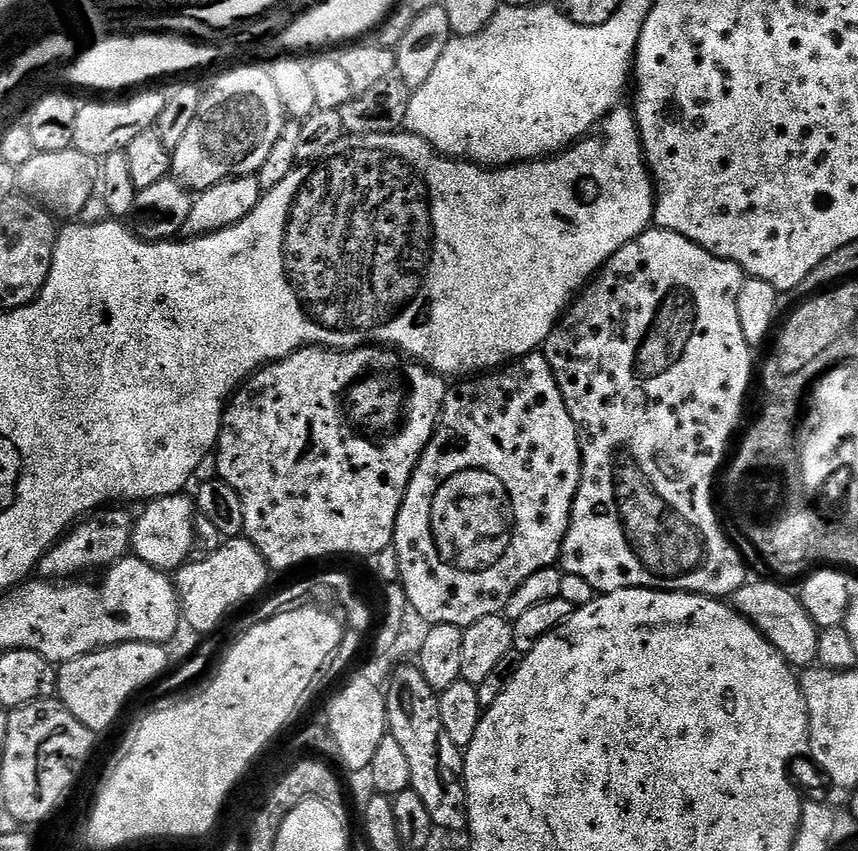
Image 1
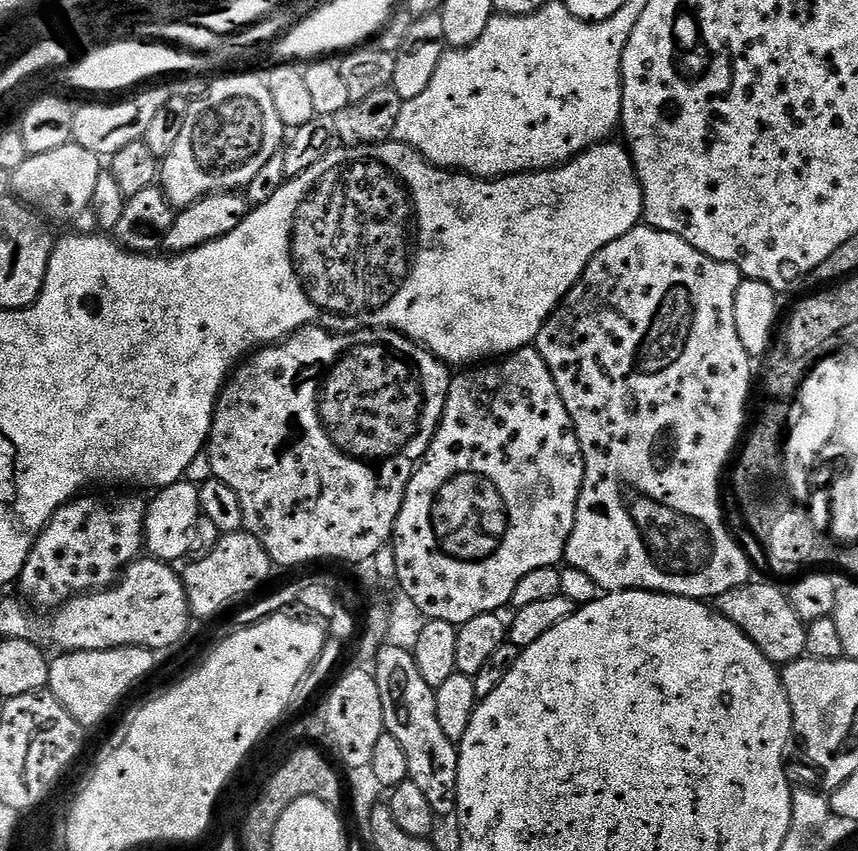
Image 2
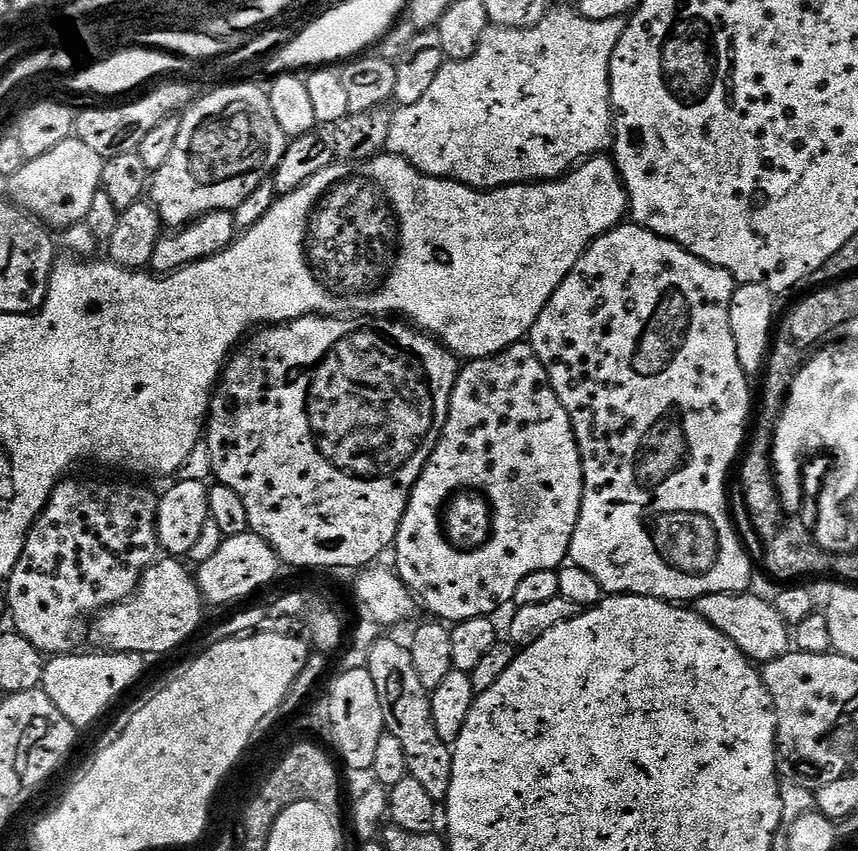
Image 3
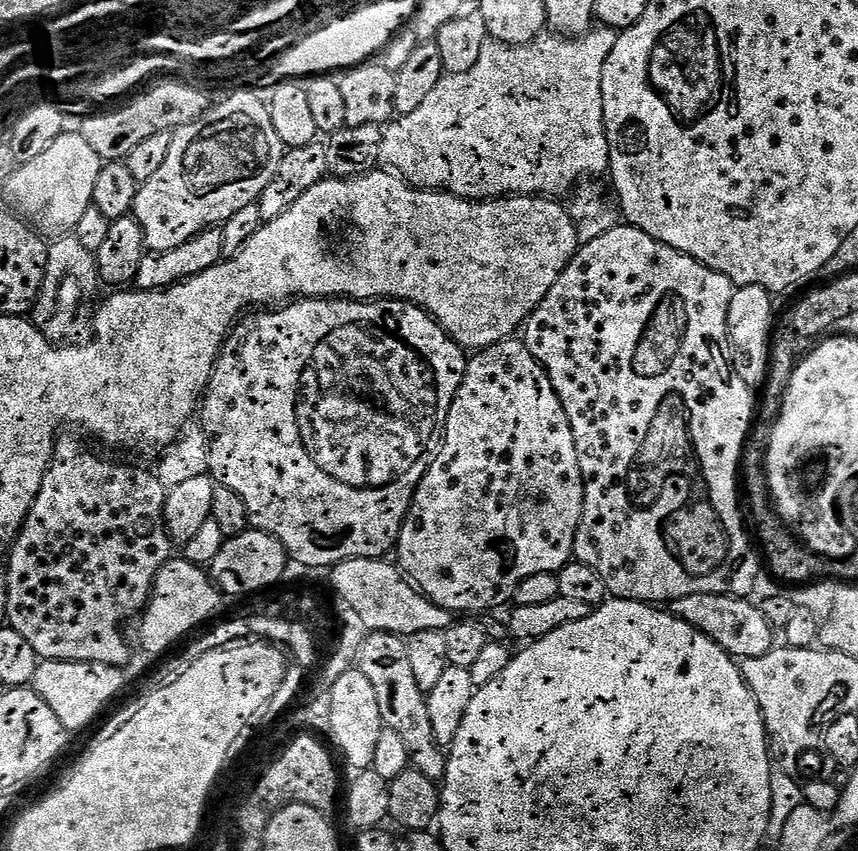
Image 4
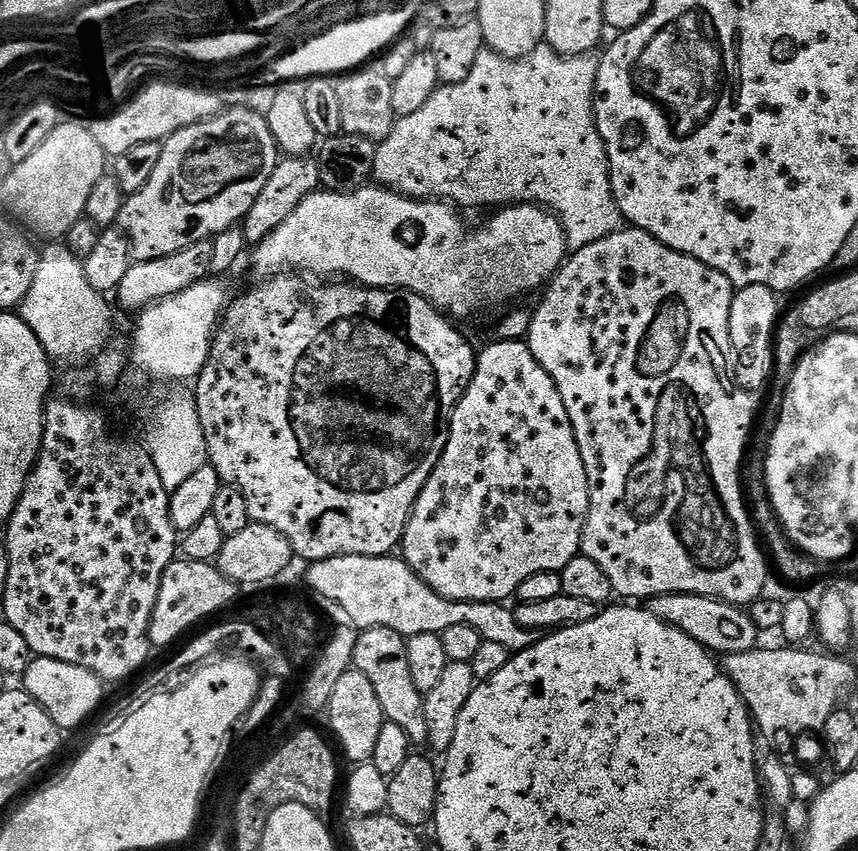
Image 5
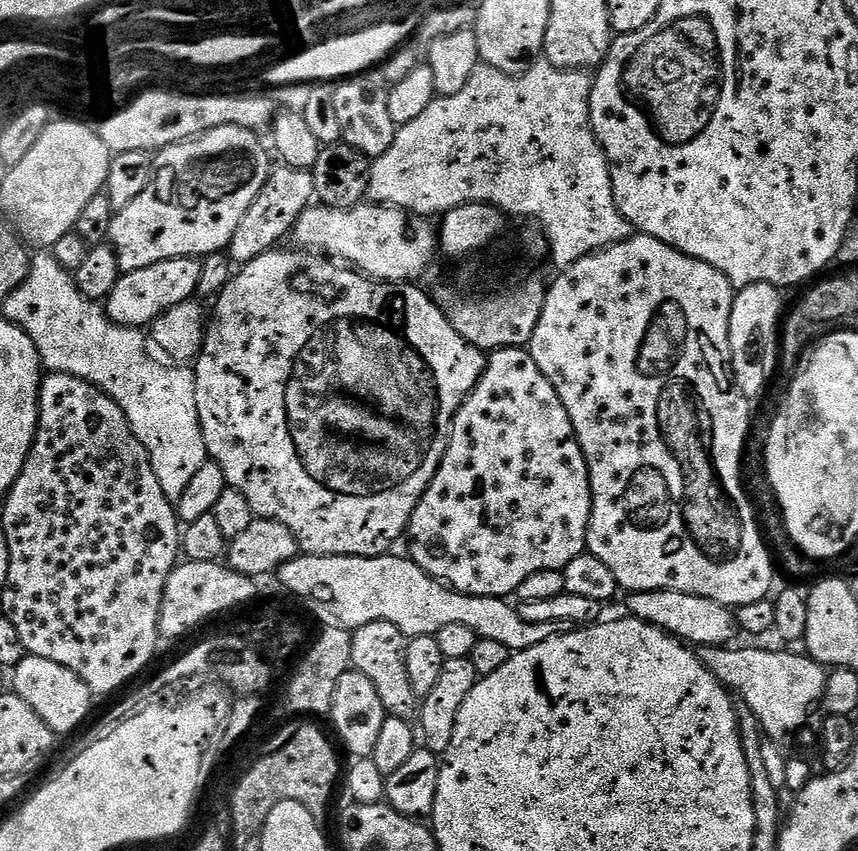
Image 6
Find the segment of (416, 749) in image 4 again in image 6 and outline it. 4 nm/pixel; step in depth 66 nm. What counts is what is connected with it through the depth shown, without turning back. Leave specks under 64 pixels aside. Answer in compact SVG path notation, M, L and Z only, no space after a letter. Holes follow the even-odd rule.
M370 622L370 626L357 628L352 632L352 668L374 682L374 690L378 690L387 715L411 721L418 712L418 698L414 690L410 690L410 678L406 675L408 642L409 637L404 636L394 622Z

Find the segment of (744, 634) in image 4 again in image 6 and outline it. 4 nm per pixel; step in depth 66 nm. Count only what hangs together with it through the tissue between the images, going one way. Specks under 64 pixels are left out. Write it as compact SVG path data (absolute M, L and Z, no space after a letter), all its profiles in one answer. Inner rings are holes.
M646 590L633 592L627 597L627 615L633 620L653 624L664 632L669 632L677 640L700 648L719 648L733 643L738 636L736 614L725 604L714 602L694 594L682 594L678 590Z

